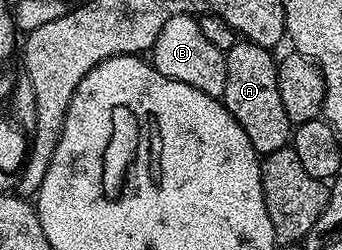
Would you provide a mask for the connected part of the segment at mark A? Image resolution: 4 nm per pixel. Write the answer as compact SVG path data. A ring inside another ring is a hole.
M238 41L224 56L226 65L226 85L222 102L234 121L246 129L250 145L254 145L256 154L263 157L278 149L289 146L294 130L286 109L282 109L282 97L278 97L277 60L269 48L254 45L247 41Z

